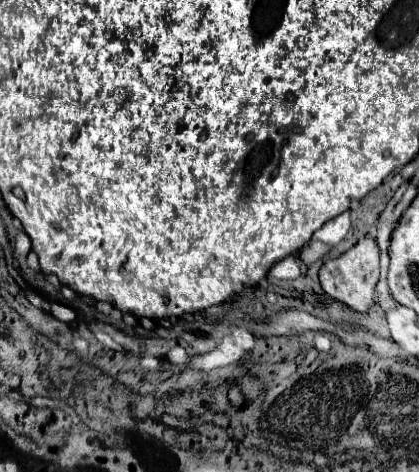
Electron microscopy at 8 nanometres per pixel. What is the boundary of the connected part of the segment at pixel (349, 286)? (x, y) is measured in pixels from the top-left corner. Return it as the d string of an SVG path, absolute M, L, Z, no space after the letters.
M369 237L359 239L341 257L325 261L319 271L319 283L323 293L357 313L367 313L373 307L377 279L379 279L379 249L377 249L377 243Z

